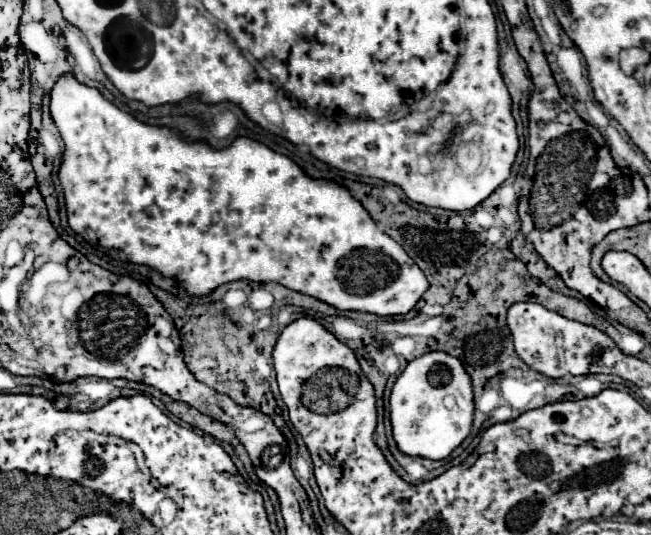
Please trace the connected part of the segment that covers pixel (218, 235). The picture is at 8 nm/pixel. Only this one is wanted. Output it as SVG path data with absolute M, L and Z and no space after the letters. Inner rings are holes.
M59 78L55 82L51 90L51 116L65 142L65 156L63 156L63 164L59 170L59 180L65 192L65 208L67 208L69 226L89 244L97 246L99 242L99 248L109 252L117 260L147 264L159 270L163 276L177 278L189 294L205 296L207 292L215 290L217 286L225 282L247 278L255 282L283 284L291 290L323 300L339 310L361 310L361 312L371 312L377 316L395 316L395 314L407 314L411 308L415 308L415 304L421 300L421 296L429 288L429 282L425 274L421 272L421 268L407 256L407 252L393 238L389 238L385 232L379 230L379 226L369 218L369 214L365 214L365 208L349 194L349 190L345 190L343 186L335 182L309 178L293 160L279 156L277 152L269 150L265 144L259 144L249 138L237 138L229 148L213 150L205 142L191 144L191 142L179 140L179 136L175 136L169 128L155 128L155 126L147 126L135 120L131 114L119 110L109 100L105 100L97 88L81 86L75 78Z

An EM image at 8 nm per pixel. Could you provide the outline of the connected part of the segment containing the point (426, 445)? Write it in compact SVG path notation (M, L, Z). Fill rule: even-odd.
M427 352L409 362L393 386L393 438L403 454L443 460L469 436L473 410L473 386L463 362L447 352Z

